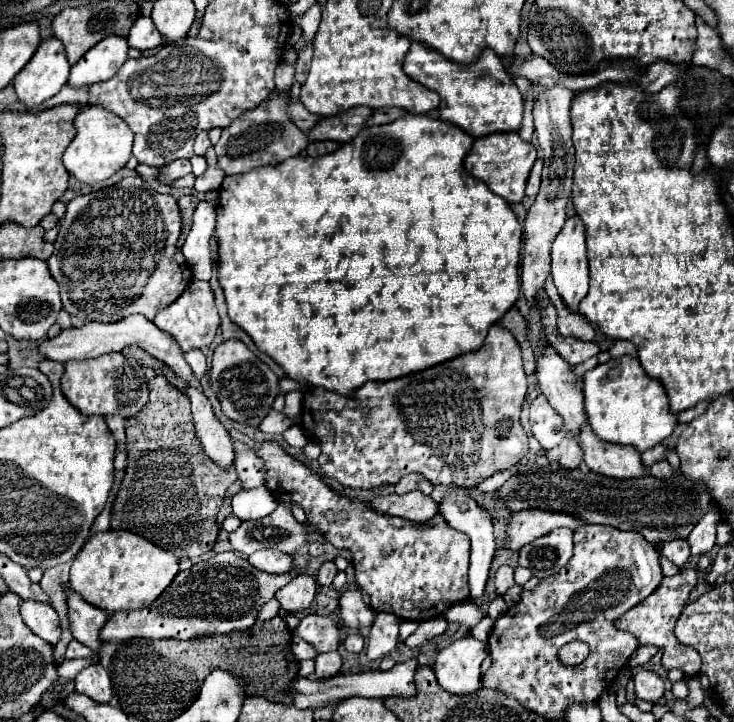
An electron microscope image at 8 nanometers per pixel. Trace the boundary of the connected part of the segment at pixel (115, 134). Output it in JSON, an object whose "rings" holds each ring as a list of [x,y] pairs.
{"rings":[[[83,105],[73,121],[77,135],[69,143],[69,147],[63,153],[63,165],[69,171],[69,175],[77,177],[83,183],[99,183],[109,179],[113,173],[123,169],[131,157],[131,145],[133,145],[133,133],[123,123],[121,117],[99,109],[95,105]]]}

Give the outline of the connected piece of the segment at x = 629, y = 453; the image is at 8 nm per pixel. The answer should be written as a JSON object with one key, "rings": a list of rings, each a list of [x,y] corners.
{"rings":[[[589,425],[581,429],[579,443],[585,451],[585,465],[593,473],[615,479],[635,479],[649,475],[637,449],[631,449],[629,445],[609,445],[607,441],[595,437]]]}

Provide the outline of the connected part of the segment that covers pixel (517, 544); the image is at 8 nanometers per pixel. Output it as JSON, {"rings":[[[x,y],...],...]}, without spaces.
{"rings":[[[527,509],[513,515],[513,521],[507,529],[507,549],[519,551],[523,545],[535,541],[537,537],[547,535],[551,529],[569,527],[579,529],[579,525],[587,525],[579,521],[579,517],[571,517],[571,513],[551,513],[545,509]]]}

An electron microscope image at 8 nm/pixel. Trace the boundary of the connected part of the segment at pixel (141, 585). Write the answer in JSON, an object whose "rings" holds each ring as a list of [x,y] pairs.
{"rings":[[[131,531],[95,533],[71,565],[69,585],[87,603],[107,611],[135,611],[151,605],[179,571],[179,559]]]}

